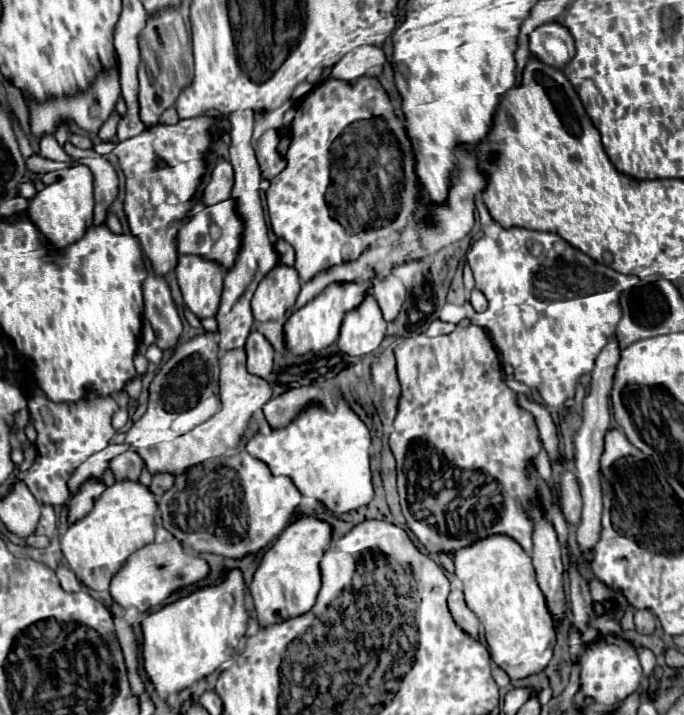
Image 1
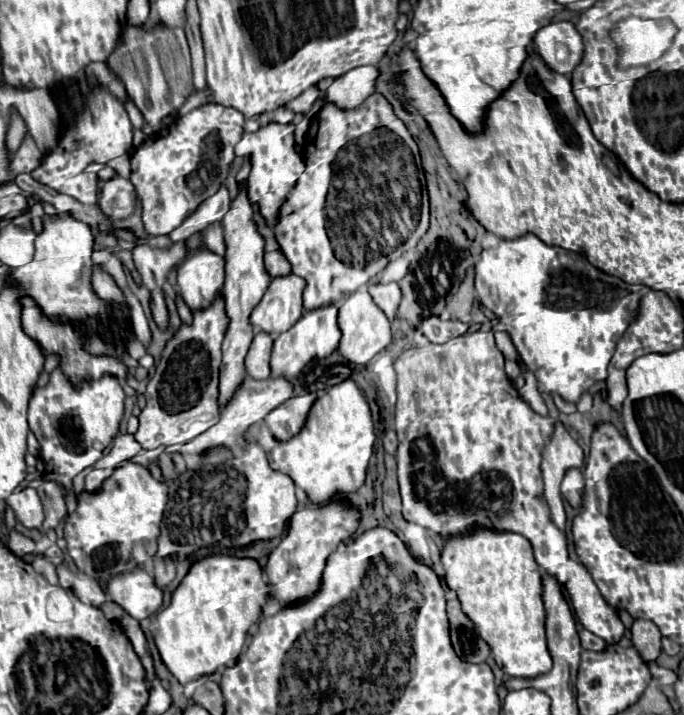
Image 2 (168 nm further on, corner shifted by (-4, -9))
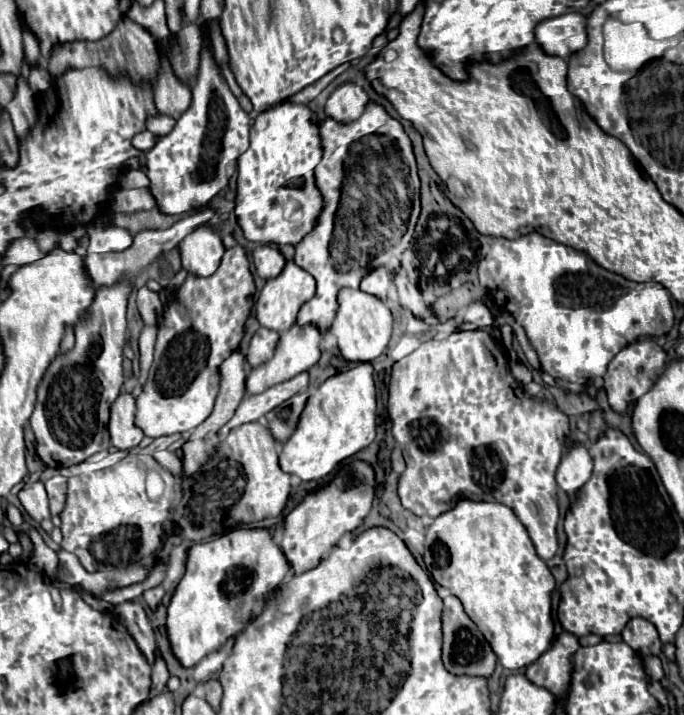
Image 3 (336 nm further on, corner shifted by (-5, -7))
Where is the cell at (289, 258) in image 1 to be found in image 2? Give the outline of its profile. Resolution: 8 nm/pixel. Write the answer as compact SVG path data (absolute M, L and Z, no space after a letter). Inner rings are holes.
M276 250L276 252L266 252L266 254L264 254L264 268L266 268L266 272L268 272L272 278L290 274L290 262L286 260L286 256L284 256L280 250Z

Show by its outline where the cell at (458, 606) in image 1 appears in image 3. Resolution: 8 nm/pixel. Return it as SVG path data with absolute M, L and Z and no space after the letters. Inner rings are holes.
M447 596L443 602L445 602L445 608L443 608L443 662L445 662L445 668L453 674L469 674L469 676L489 678L497 664L497 656L491 650L489 642L477 630L475 622L465 614L459 598Z

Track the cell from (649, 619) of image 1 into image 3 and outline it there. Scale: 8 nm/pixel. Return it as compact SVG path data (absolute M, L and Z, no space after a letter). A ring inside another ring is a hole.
M633 618L631 622L627 622L621 636L635 652L642 656L658 656L662 651L663 645L659 640L659 632L645 618Z

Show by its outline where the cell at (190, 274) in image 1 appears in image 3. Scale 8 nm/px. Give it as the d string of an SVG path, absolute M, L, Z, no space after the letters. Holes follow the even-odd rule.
M201 226L199 230L191 232L181 244L181 262L189 274L207 278L211 276L223 258L223 242L217 232L209 226Z

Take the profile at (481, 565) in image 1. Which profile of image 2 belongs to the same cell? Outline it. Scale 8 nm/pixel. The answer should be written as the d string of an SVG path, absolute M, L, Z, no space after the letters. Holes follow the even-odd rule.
M476 526L472 532L446 538L440 560L446 572L446 586L456 590L462 612L488 642L502 672L516 678L546 674L552 668L552 658L544 632L542 576L530 542L516 532Z

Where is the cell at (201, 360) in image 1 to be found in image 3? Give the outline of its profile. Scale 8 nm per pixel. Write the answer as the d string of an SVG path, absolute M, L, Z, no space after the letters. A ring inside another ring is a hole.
M241 246L225 250L223 262L215 274L207 278L187 276L187 280L175 290L173 300L159 320L159 334L155 342L155 360L149 370L149 378L143 386L143 392L137 398L135 408L135 426L145 432L145 436L161 438L171 434L183 434L197 428L213 412L217 388L219 388L219 364L235 350L243 338L243 326L253 306L253 276L249 272L247 256Z

